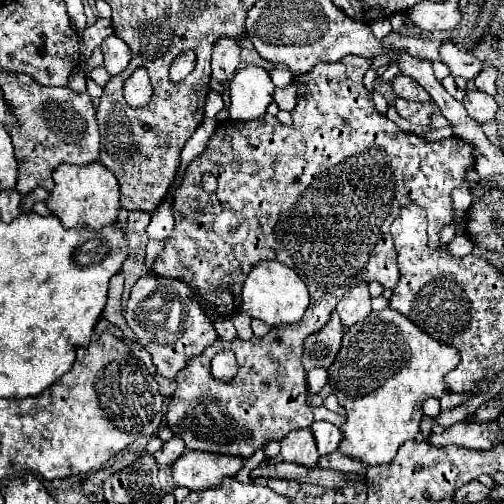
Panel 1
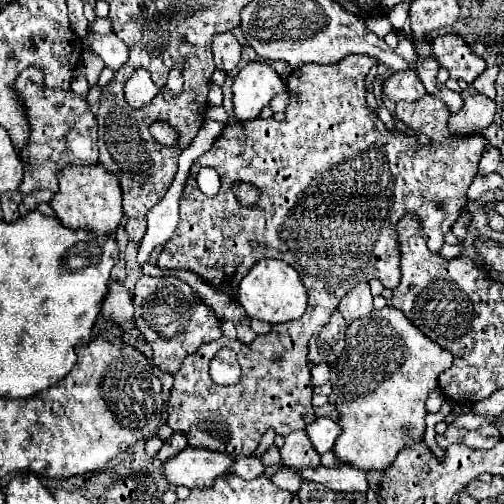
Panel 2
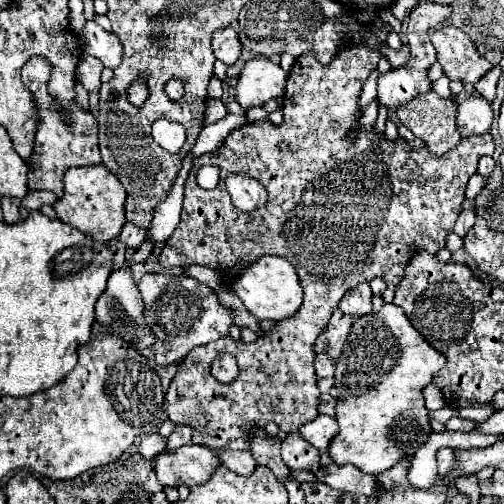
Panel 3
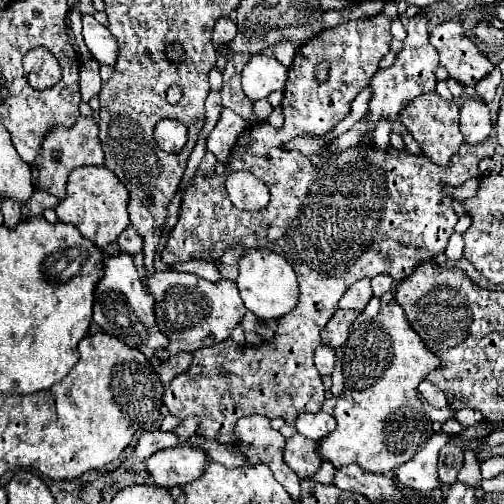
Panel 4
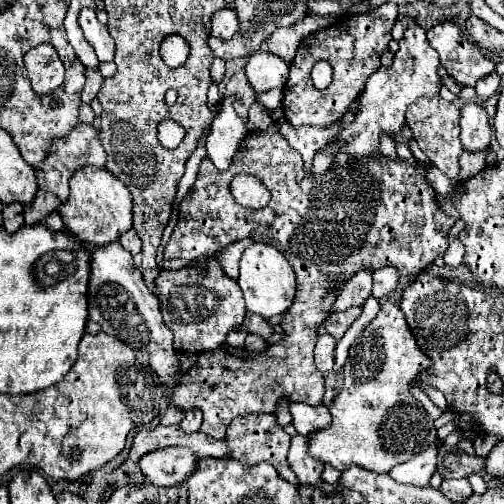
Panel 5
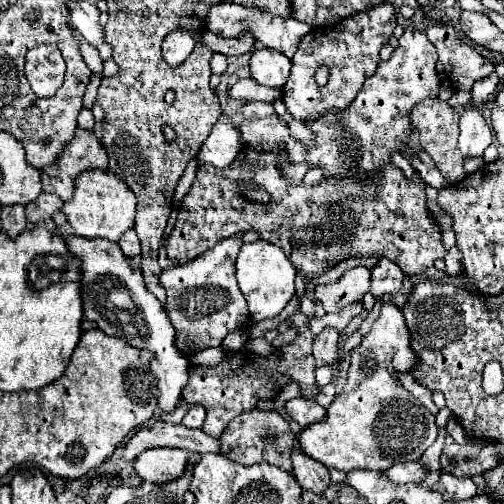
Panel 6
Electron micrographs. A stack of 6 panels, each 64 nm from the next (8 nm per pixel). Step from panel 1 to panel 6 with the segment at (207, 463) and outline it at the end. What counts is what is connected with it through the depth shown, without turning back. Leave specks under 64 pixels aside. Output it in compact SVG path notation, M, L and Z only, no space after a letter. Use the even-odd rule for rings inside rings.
M152 448L152 450L142 452L134 460L134 470L146 482L164 484L164 482L172 482L172 480L180 478L186 470L188 460L190 460L188 450Z

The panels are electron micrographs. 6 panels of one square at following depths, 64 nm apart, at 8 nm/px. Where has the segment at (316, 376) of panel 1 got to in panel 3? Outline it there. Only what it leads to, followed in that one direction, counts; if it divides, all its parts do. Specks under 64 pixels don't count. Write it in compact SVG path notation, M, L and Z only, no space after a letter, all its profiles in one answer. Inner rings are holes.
M316 356L314 366L316 366L316 376L318 376L318 380L330 378L330 376L334 374L334 360L328 358L328 356Z

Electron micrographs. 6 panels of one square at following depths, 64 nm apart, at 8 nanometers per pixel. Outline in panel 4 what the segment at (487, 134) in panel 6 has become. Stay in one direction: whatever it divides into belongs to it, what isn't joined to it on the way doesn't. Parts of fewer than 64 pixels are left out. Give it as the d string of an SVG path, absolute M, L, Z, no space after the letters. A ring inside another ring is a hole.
M464 98L460 106L460 132L464 136L464 142L468 144L478 144L480 140L486 140L490 136L490 108L484 100Z

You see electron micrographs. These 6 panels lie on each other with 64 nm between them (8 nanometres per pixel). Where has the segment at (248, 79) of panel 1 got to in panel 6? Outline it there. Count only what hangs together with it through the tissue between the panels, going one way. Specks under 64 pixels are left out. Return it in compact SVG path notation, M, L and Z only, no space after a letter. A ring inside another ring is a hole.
M272 48L254 50L250 56L250 76L270 88L282 88L290 76L290 60L286 56L280 56L278 52L272 52Z

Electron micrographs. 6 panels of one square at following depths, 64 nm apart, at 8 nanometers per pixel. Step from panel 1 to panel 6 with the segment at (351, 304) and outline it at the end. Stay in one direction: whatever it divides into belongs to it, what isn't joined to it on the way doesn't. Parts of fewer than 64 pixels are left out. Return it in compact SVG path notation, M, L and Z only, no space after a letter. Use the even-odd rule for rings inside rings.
M358 266L350 268L334 284L316 286L316 300L320 300L326 312L340 312L344 306L360 302L366 292L370 292L370 270Z

